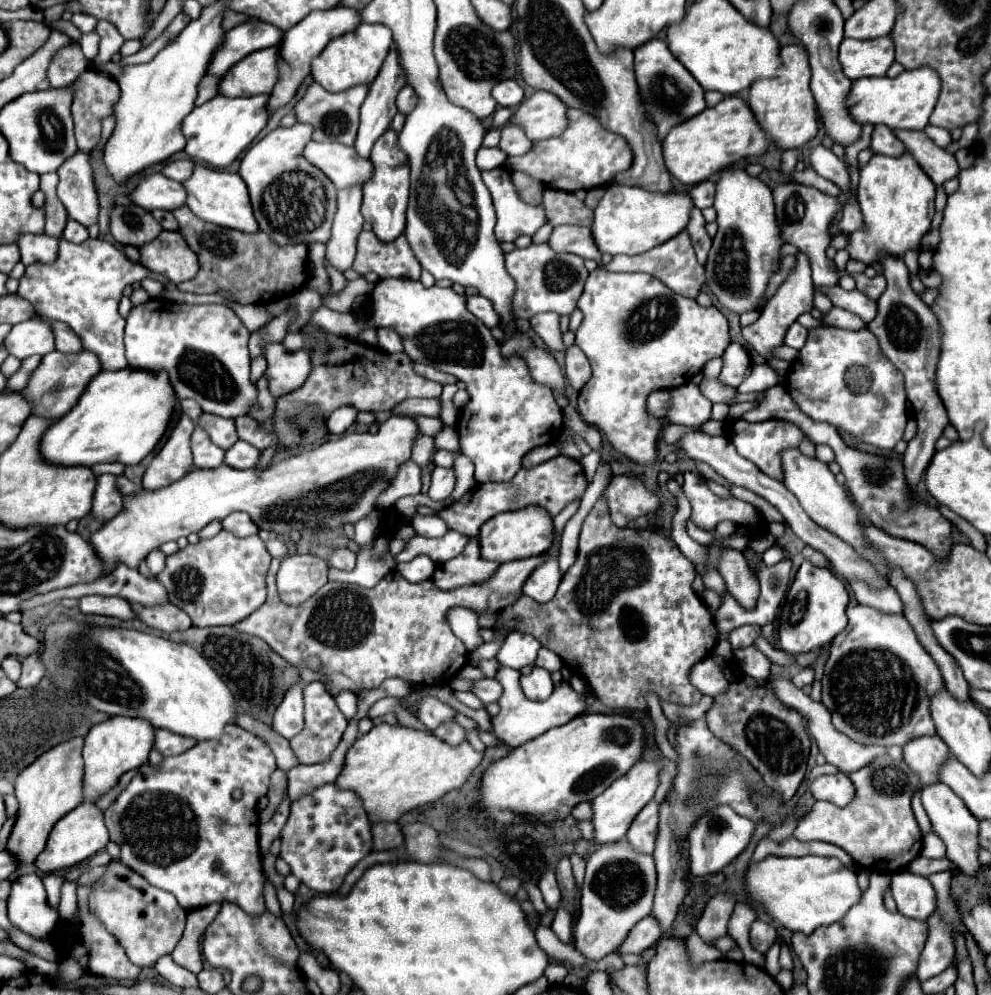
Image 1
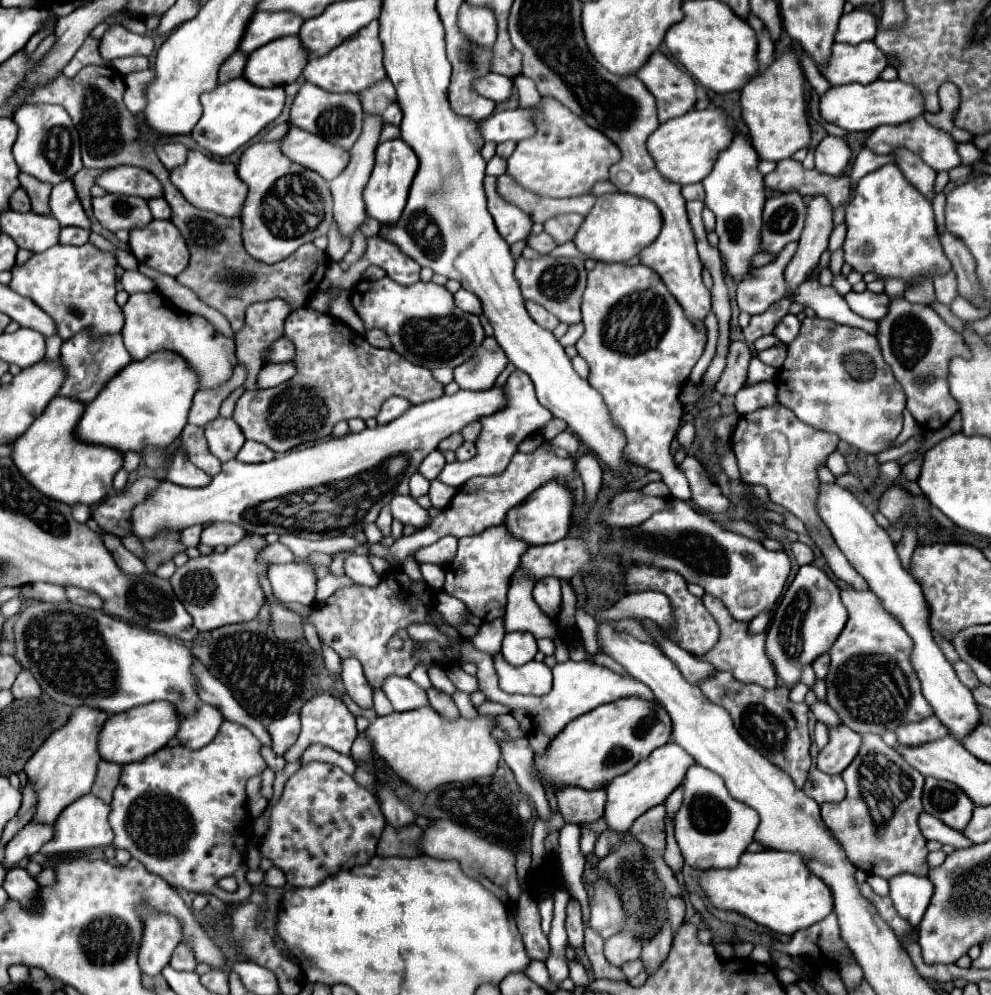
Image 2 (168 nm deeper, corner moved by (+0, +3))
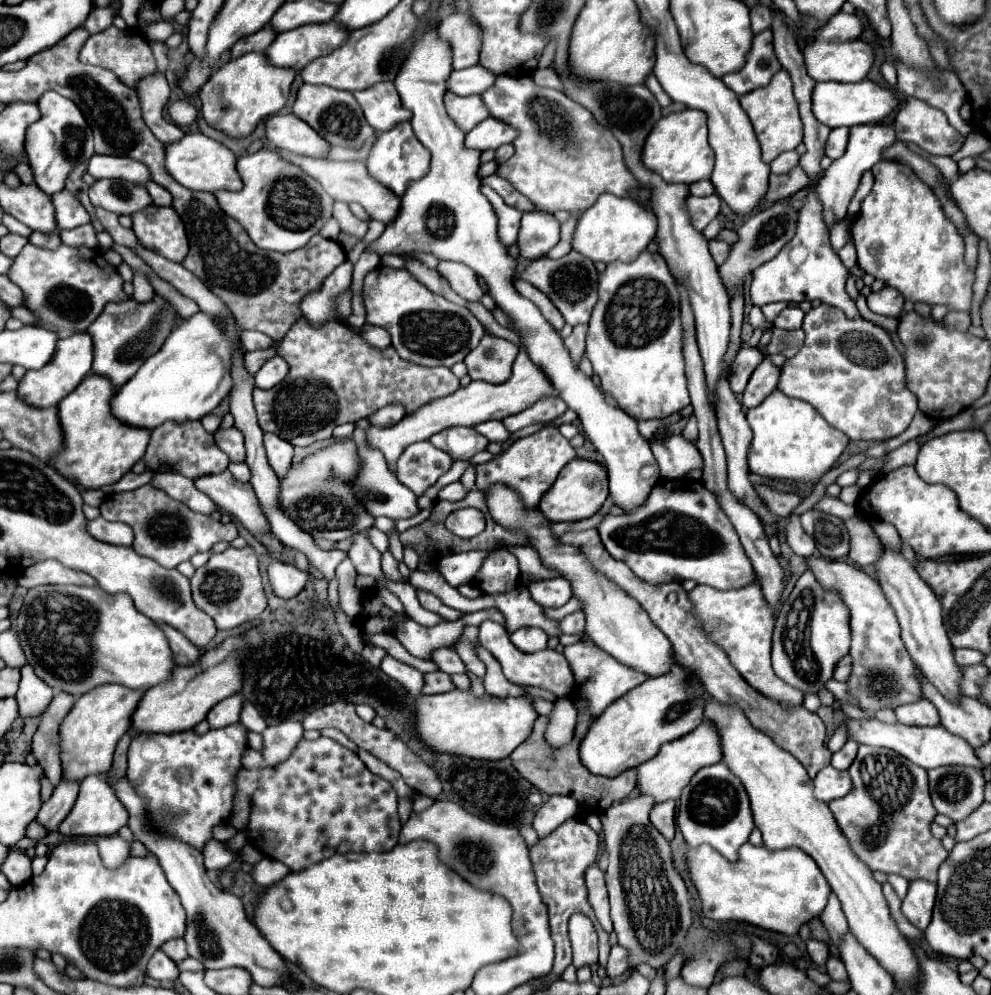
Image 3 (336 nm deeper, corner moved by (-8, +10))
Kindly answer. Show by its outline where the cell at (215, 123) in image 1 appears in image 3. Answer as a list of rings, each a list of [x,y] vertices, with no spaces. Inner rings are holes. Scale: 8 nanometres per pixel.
[[[258,52],[234,58],[218,72],[214,72],[210,80],[200,88],[202,114],[210,126],[226,132],[228,136],[248,136],[256,124],[284,108],[294,76],[296,70],[272,66],[268,58]]]

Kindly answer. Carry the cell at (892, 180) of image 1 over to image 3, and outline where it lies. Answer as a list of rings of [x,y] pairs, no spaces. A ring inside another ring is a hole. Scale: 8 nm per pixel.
[[[880,160],[874,168],[874,188],[862,202],[862,210],[852,222],[852,238],[858,252],[858,266],[882,280],[886,286],[896,288],[904,300],[924,302],[928,306],[944,304],[956,312],[970,312],[972,306],[972,286],[974,286],[974,270],[964,264],[964,240],[954,226],[954,222],[944,214],[940,200],[934,196],[932,188],[926,186],[914,170],[904,162]]]

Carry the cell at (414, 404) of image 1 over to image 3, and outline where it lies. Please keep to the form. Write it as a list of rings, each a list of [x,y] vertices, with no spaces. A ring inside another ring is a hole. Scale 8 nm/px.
[[[390,404],[386,408],[380,408],[378,412],[370,414],[368,416],[368,422],[370,426],[378,426],[378,428],[388,428],[392,424],[398,424],[400,418],[404,418],[404,408],[402,406],[396,406],[396,404]]]

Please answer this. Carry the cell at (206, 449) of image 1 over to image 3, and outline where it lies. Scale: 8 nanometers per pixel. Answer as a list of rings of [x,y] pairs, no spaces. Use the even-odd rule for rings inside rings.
[[[200,420],[164,422],[162,426],[154,428],[144,462],[152,472],[178,472],[190,480],[196,480],[206,474],[220,474],[230,464],[228,456],[220,448],[216,448],[214,436],[204,430]]]

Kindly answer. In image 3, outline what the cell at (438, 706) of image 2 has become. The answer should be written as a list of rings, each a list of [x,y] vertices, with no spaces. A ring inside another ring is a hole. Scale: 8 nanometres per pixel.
[[[436,670],[436,672],[428,672],[424,674],[424,686],[422,686],[422,694],[440,694],[440,692],[448,692],[452,690],[452,680],[448,674]]]

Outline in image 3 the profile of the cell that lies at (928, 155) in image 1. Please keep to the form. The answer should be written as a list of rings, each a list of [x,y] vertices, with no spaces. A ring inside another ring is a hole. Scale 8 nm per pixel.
[[[906,98],[896,114],[894,130],[898,140],[914,142],[934,156],[952,156],[964,144],[964,136],[948,124],[944,112],[918,98]]]

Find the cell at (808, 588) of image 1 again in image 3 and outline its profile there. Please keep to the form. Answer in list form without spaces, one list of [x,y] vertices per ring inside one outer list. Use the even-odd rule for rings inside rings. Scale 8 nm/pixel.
[[[804,572],[792,588],[786,602],[782,602],[774,636],[772,636],[772,668],[790,686],[800,692],[818,694],[832,678],[836,664],[850,650],[848,608],[840,604],[834,592],[824,592],[812,572]]]

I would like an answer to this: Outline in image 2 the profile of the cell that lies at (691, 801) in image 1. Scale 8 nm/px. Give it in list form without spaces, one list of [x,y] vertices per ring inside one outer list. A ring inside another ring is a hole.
[[[664,921],[660,931],[654,937],[650,937],[642,949],[640,959],[646,963],[648,973],[656,971],[656,967],[664,961],[664,957],[670,951],[670,945],[672,945],[672,927],[670,927],[670,921]]]

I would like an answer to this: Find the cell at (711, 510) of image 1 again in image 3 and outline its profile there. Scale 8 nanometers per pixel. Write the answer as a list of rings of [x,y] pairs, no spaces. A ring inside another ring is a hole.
[[[662,434],[648,440],[664,480],[678,480],[690,470],[702,468],[702,456],[682,434]]]

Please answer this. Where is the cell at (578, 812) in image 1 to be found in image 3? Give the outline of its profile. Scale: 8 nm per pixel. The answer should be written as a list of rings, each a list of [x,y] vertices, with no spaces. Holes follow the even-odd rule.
[[[574,698],[574,706],[578,710],[578,720],[576,720],[576,730],[574,730],[572,744],[566,744],[566,746],[560,746],[560,748],[552,748],[546,742],[546,738],[544,738],[544,730],[548,726],[548,718],[546,716],[540,716],[536,720],[536,724],[534,724],[532,736],[524,744],[520,744],[520,748],[516,748],[510,758],[512,758],[514,768],[530,784],[534,784],[540,792],[550,794],[550,796],[552,794],[572,796],[572,798],[576,798],[576,802],[580,806],[584,806],[584,810],[602,812],[602,810],[610,808],[616,800],[620,802],[620,800],[628,798],[634,792],[634,788],[636,788],[636,768],[630,768],[628,772],[622,772],[616,778],[602,778],[602,776],[592,774],[588,768],[584,768],[584,764],[580,762],[580,756],[578,756],[578,746],[580,746],[580,740],[586,736],[590,724],[594,722],[594,716],[588,712],[584,698]]]

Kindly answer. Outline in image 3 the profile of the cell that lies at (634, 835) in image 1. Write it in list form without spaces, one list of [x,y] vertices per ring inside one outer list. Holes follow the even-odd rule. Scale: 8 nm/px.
[[[666,800],[666,802],[656,804],[652,808],[652,812],[650,812],[650,822],[658,828],[658,832],[666,840],[672,840],[674,838],[674,830],[676,830],[676,824],[674,824],[674,808],[676,808],[676,802],[674,800]]]

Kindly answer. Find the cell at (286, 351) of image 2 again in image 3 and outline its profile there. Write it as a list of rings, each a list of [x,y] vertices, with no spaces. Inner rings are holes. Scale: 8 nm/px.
[[[274,344],[272,348],[268,348],[268,350],[246,352],[246,354],[244,354],[244,366],[248,368],[248,374],[254,376],[254,374],[260,370],[260,366],[264,364],[264,360],[268,360],[268,358],[274,356],[274,354],[276,354],[276,344]]]

